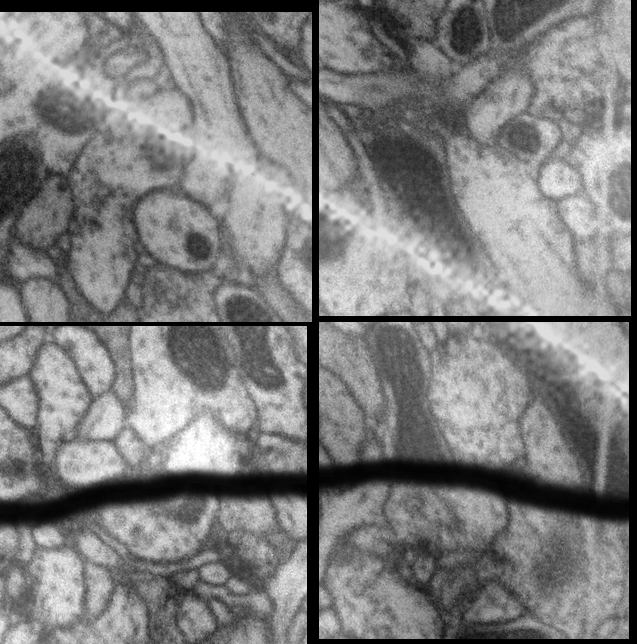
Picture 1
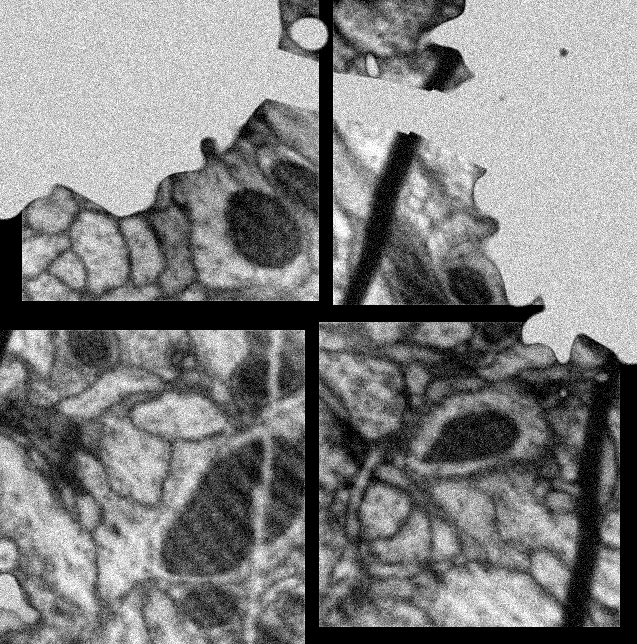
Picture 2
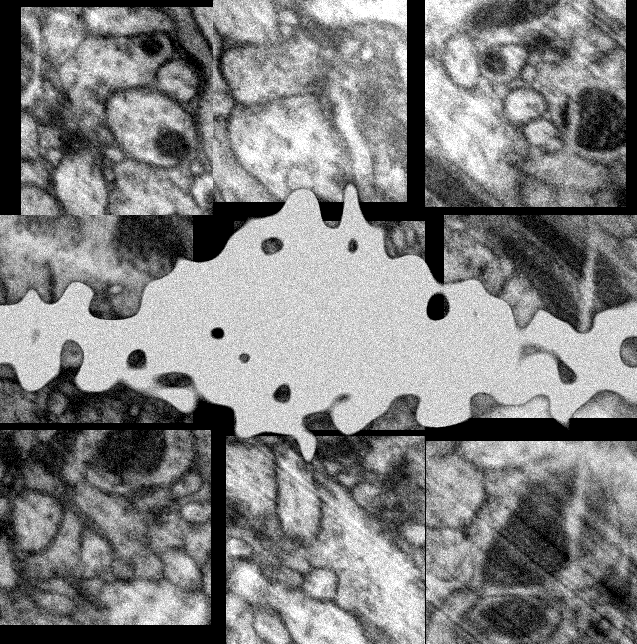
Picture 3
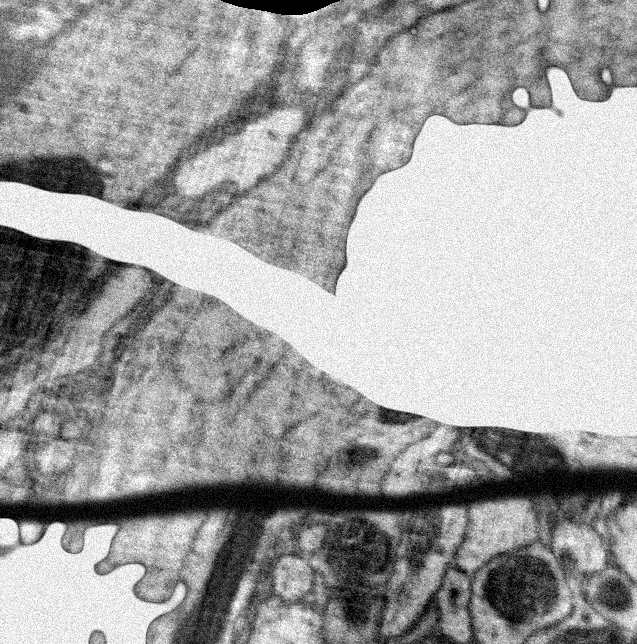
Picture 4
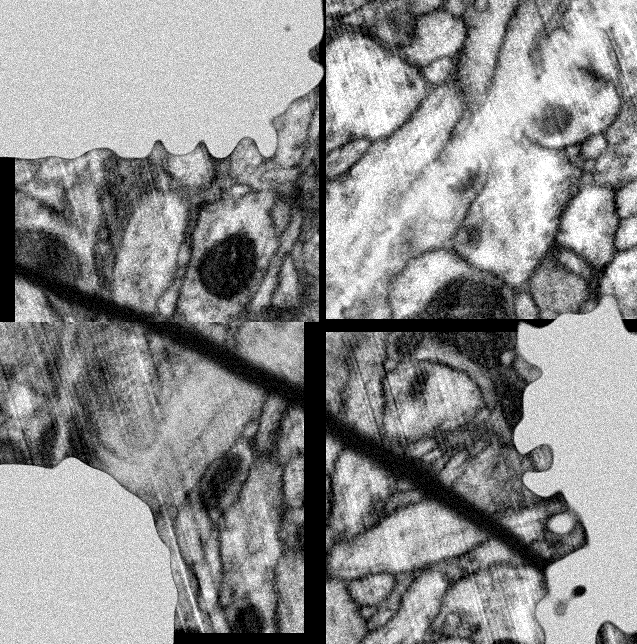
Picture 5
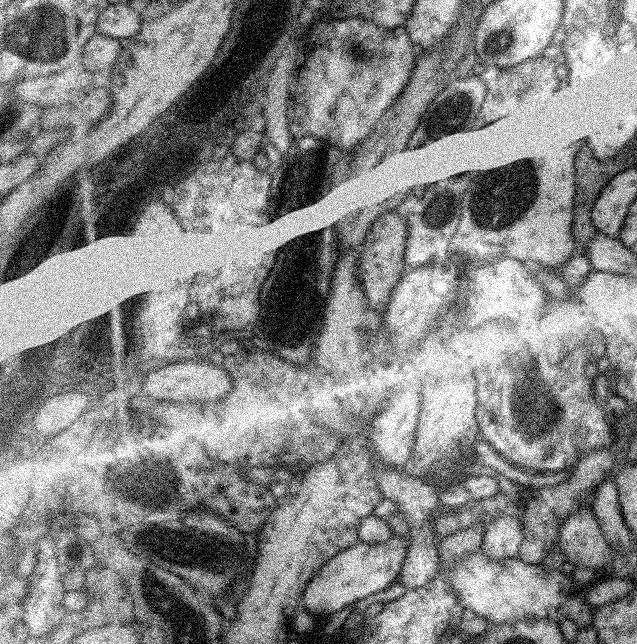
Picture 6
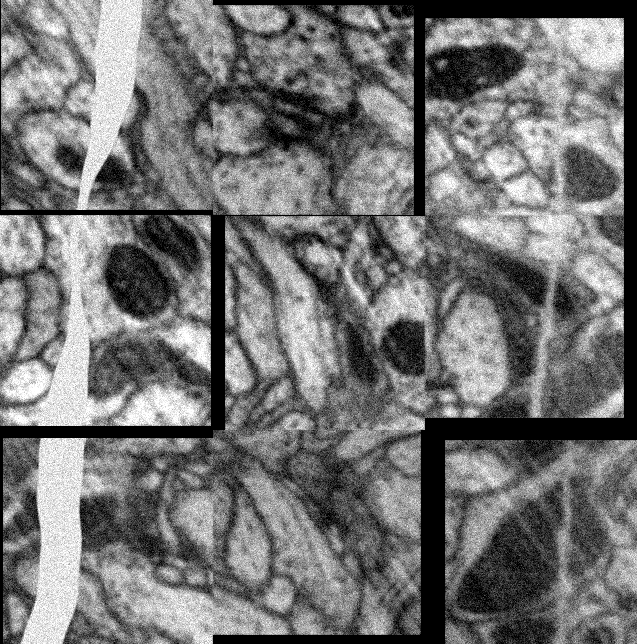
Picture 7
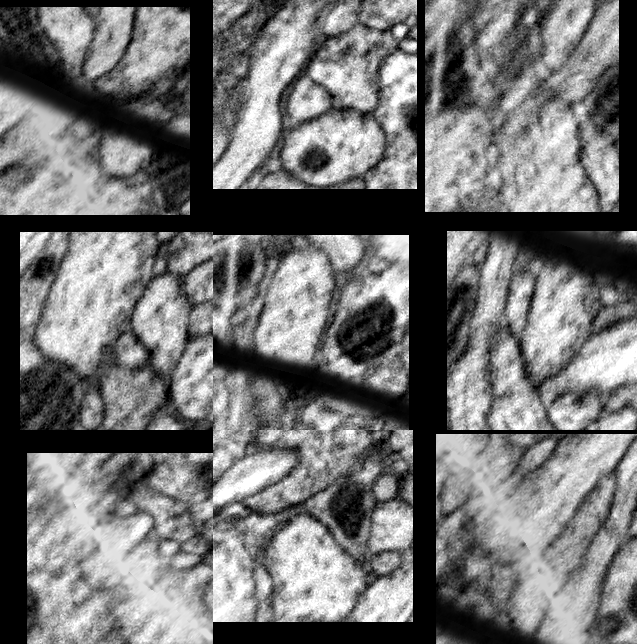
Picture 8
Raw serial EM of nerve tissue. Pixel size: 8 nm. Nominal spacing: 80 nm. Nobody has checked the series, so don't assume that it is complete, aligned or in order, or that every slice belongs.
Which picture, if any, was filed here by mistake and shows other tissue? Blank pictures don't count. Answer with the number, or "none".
4

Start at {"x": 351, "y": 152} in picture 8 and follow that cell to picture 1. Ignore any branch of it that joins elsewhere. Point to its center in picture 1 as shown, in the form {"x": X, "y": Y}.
{"x": 179, "y": 233}

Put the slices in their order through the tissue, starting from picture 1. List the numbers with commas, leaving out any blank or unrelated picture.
1, 6, 3, 2, 7, 5, 8

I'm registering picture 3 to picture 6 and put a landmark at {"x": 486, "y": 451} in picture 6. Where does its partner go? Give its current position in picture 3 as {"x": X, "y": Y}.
{"x": 191, "y": 479}

